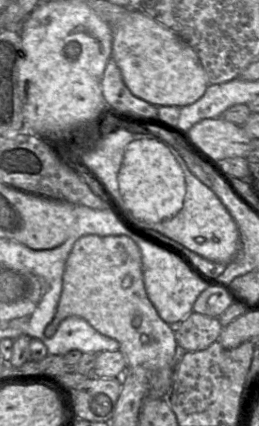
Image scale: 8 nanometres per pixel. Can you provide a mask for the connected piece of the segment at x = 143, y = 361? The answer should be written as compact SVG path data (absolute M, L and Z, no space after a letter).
M89 234L80 237L75 242L66 261L62 292L52 323L58 327L63 319L71 316L83 318L99 333L116 340L128 368L143 367L146 370L149 398L167 398L180 354L175 326L171 326L161 319L148 298L144 286L141 251L130 237Z

